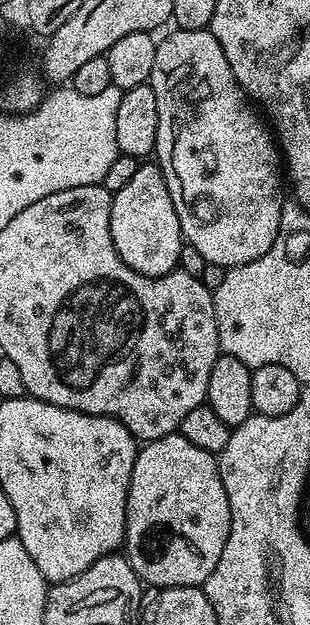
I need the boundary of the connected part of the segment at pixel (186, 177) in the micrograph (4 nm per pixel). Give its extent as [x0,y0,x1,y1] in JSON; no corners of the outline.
[148,28,284,268]

